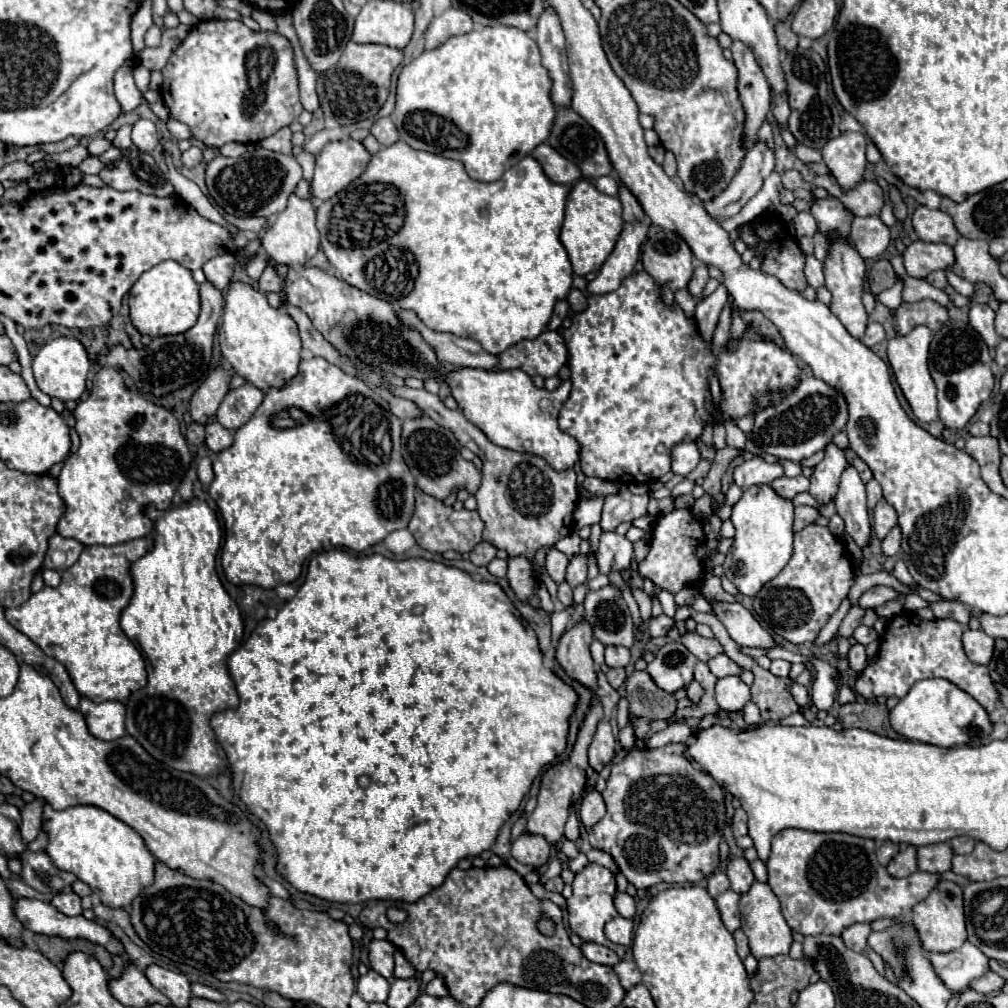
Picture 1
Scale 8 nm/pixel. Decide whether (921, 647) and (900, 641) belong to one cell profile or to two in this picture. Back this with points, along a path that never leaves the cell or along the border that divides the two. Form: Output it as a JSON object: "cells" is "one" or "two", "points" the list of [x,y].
{"cells":"one","points":[[905,651]]}

